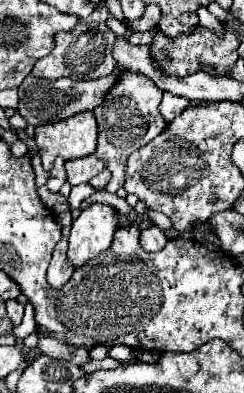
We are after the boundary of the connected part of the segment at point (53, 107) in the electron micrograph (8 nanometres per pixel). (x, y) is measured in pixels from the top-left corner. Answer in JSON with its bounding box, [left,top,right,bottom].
[18,68,122,126]

